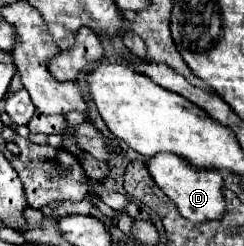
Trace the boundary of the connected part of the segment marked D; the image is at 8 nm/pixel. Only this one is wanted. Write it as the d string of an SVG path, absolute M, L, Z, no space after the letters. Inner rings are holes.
M159 154L147 162L147 168L157 182L157 186L175 202L179 214L193 224L221 220L225 214L225 196L223 196L223 178L217 170L191 170L183 166L175 154Z

